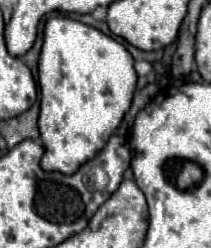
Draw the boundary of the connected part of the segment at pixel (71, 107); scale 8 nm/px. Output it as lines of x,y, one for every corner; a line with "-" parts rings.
51,16
45,22
43,34
45,38
43,38
38,61
40,91
38,128
43,146
45,146
41,168
47,172
57,170
63,174
73,174
81,164
91,160
107,144
111,134
121,124
133,100
137,86
137,72
134,69
134,60
127,52
127,48
93,26
87,26
73,18

